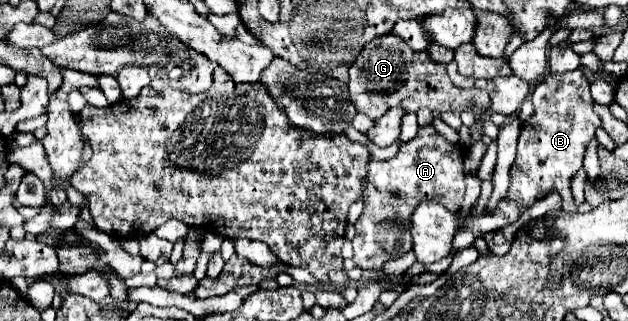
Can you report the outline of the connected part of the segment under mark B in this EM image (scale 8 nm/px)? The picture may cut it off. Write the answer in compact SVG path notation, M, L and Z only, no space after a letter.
M576 69L572 73L548 73L536 85L532 93L534 115L522 125L522 131L520 131L518 155L510 169L508 195L498 203L498 209L494 215L488 215L488 217L470 215L466 219L464 227L454 237L452 253L458 253L464 247L472 245L472 241L480 235L512 225L514 221L520 219L522 209L534 205L542 193L552 189L556 189L563 198L563 209L566 212L571 214L578 212L578 206L572 198L571 179L582 167L584 151L590 139L594 137L596 129L600 127L600 117L592 109L592 97L590 97L588 85L590 81L586 79L582 69Z

